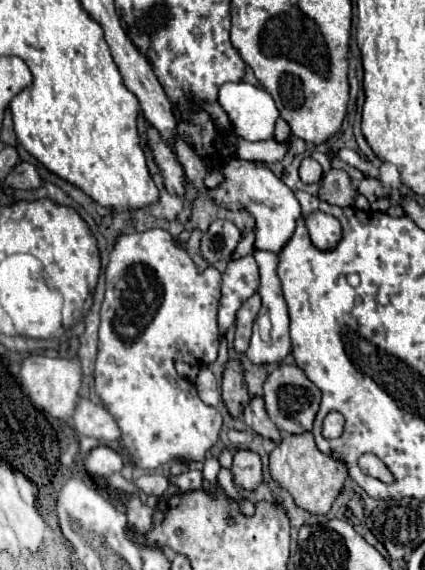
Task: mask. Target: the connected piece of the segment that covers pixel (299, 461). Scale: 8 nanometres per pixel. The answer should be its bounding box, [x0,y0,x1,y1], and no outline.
[269,431,347,515]

